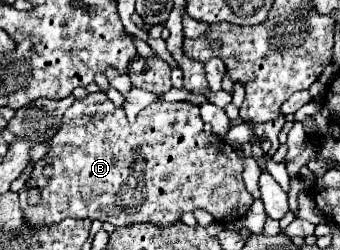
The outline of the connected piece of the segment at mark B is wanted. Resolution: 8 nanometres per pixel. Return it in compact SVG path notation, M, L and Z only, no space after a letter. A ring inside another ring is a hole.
M98 91L88 95L84 101L74 101L74 105L64 113L58 133L52 137L50 153L38 161L34 167L30 183L18 193L24 217L32 227L42 227L56 223L66 217L74 219L100 219L116 227L134 223L154 223L158 227L170 227L180 221L180 213L204 209L216 217L220 223L230 223L242 219L254 197L246 191L242 181L244 163L234 147L224 143L218 135L204 133L204 121L200 119L200 109L190 103L152 103L142 109L136 119L128 119L122 107L116 107L106 93ZM46 161L52 167L52 175L44 177L42 169ZM40 189L40 203L28 203L28 191Z

